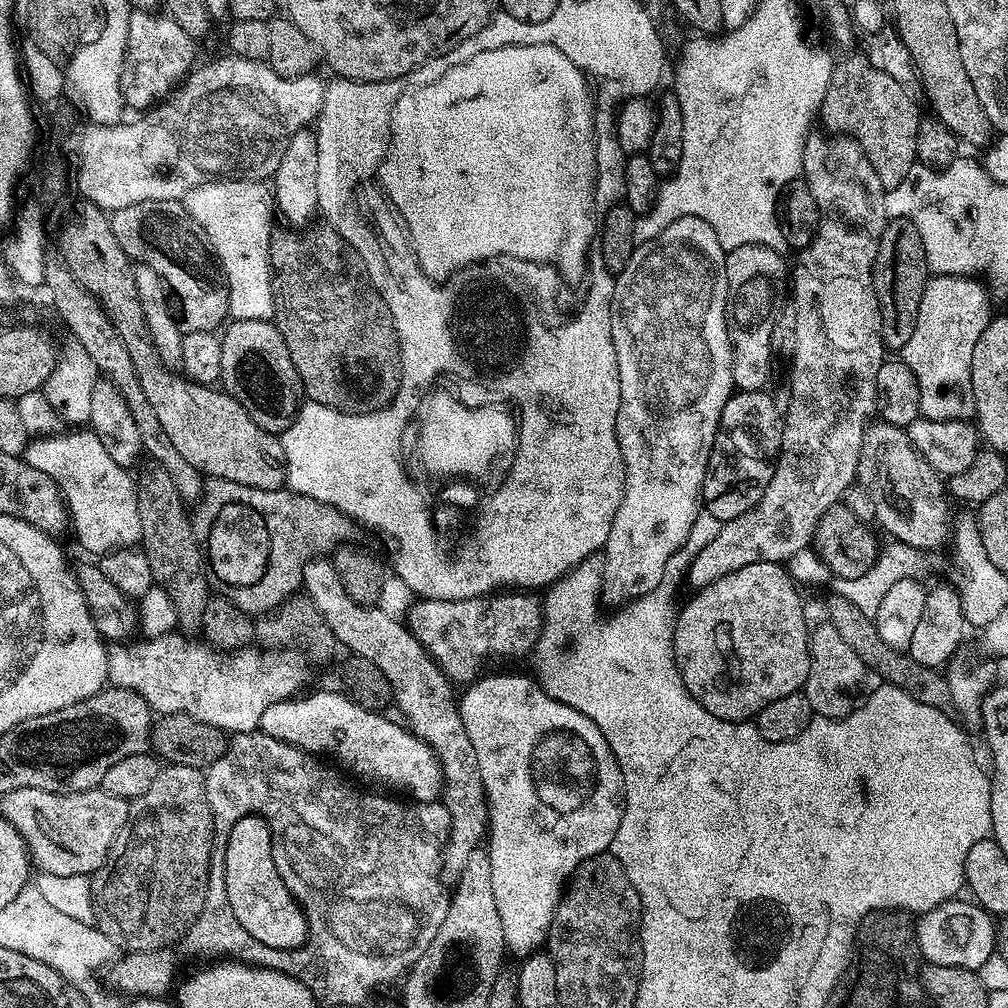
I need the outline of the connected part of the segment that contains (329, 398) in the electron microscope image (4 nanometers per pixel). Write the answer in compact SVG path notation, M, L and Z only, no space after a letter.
M321 226L321 228L310 227L305 227L303 230L290 230L294 232L276 230L272 233L270 262L274 273L272 286L276 297L276 311L274 313L276 329L279 330L286 342L287 359L291 360L292 365L298 370L300 381L304 387L304 395L311 403L321 404L351 416L377 412L385 408L387 404L391 404L393 398L398 394L398 390L402 390L402 382L404 381L405 348L403 339L399 337L394 323L395 315L392 313L391 303L385 298L383 292L379 292L378 286L375 285L376 279L373 279L372 272L366 266L366 262L362 262L362 254L358 254L358 250L354 250L350 245L345 244L344 239L333 228L327 226Z

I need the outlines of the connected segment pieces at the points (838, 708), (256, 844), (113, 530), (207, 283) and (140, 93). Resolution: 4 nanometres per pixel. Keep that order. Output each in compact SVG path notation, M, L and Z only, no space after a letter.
M824 622L811 629L808 638L808 653L810 654L810 674L803 686L803 693L807 696L813 713L825 716L831 720L841 720L858 707L856 695L864 684L866 669L862 658L842 642L842 634L834 630L830 622Z
M244 816L234 826L227 829L228 840L224 846L224 898L234 910L234 918L242 922L242 930L248 931L250 937L256 939L263 946L274 948L298 948L308 939L308 923L300 903L293 898L286 882L282 882L282 874L278 874L278 866L274 866L272 853L272 831L267 821L261 816Z
M91 430L72 431L74 432L68 436L50 434L33 439L23 449L22 459L30 466L34 466L34 470L42 470L42 474L46 474L59 486L64 503L68 505L71 525L74 528L77 527L76 534L80 538L81 546L86 551L107 554L139 545L142 534L142 518L138 518L137 481L134 476L132 480L133 473L129 469L123 468L118 462L114 462L114 458L110 458L110 454L106 454L106 446L102 446L102 442L96 437L95 432Z
M163 200L154 202L138 202L134 206L122 206L122 210L111 213L112 233L114 238L121 242L128 240L153 240L153 244L144 244L140 248L139 263L145 268L152 268L160 273L161 280L169 289L176 291L180 299L179 319L188 332L216 332L223 320L229 319L228 314L228 282L224 279L223 271L204 238L202 226L194 222L194 218L188 213L187 207L179 200Z
M136 12L128 18L126 52L121 66L120 90L129 109L147 110L168 96L193 67L197 45L192 36L167 14Z

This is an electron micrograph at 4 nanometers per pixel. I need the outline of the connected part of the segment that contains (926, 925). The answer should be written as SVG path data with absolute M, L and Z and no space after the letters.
M947 900L944 904L923 913L916 920L919 925L920 955L927 963L977 970L996 952L998 928L993 917L979 904L965 900Z

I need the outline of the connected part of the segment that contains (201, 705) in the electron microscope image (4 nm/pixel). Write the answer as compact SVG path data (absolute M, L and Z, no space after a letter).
M167 635L141 639L141 644L109 643L106 648L108 684L138 694L153 713L160 716L185 712L198 718L198 722L220 728L225 734L257 731L266 706L291 700L301 691L301 669L294 666L288 671L278 662L272 664L268 678L250 678L250 674L244 678L242 674L242 678L231 677L224 682L223 664L212 664L212 668L196 668L196 660L190 664L190 674L185 674L185 641L174 639Z

